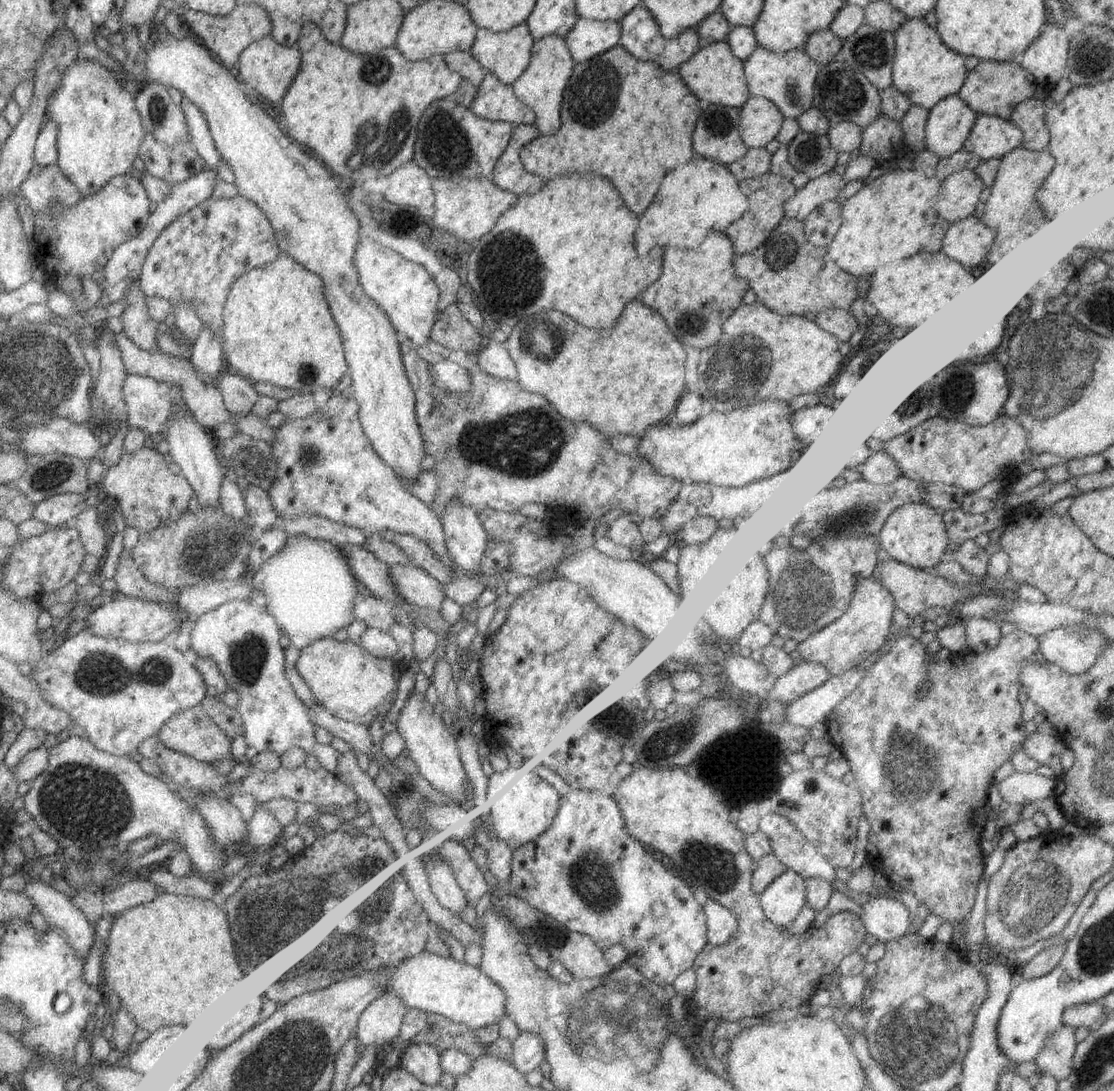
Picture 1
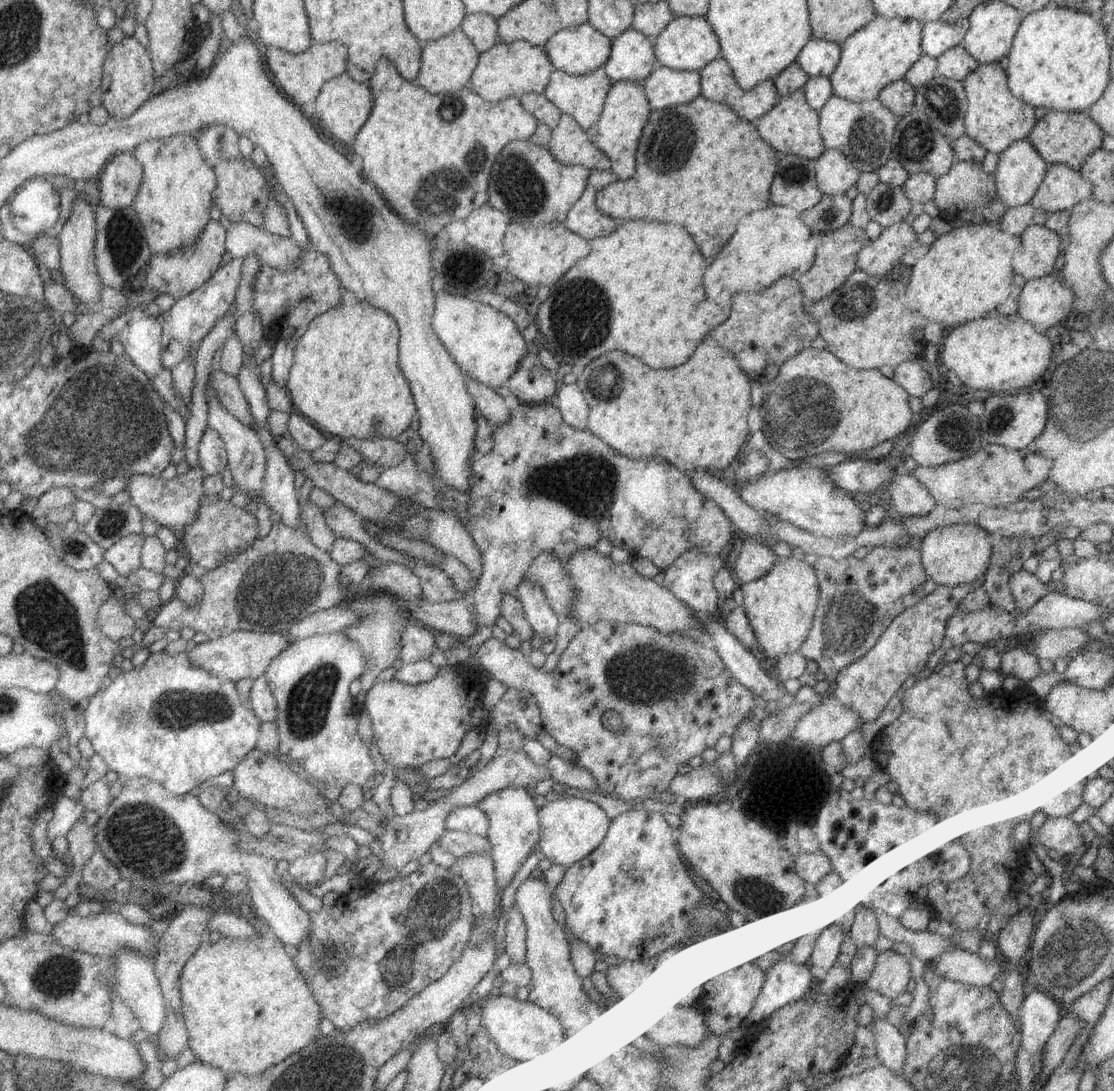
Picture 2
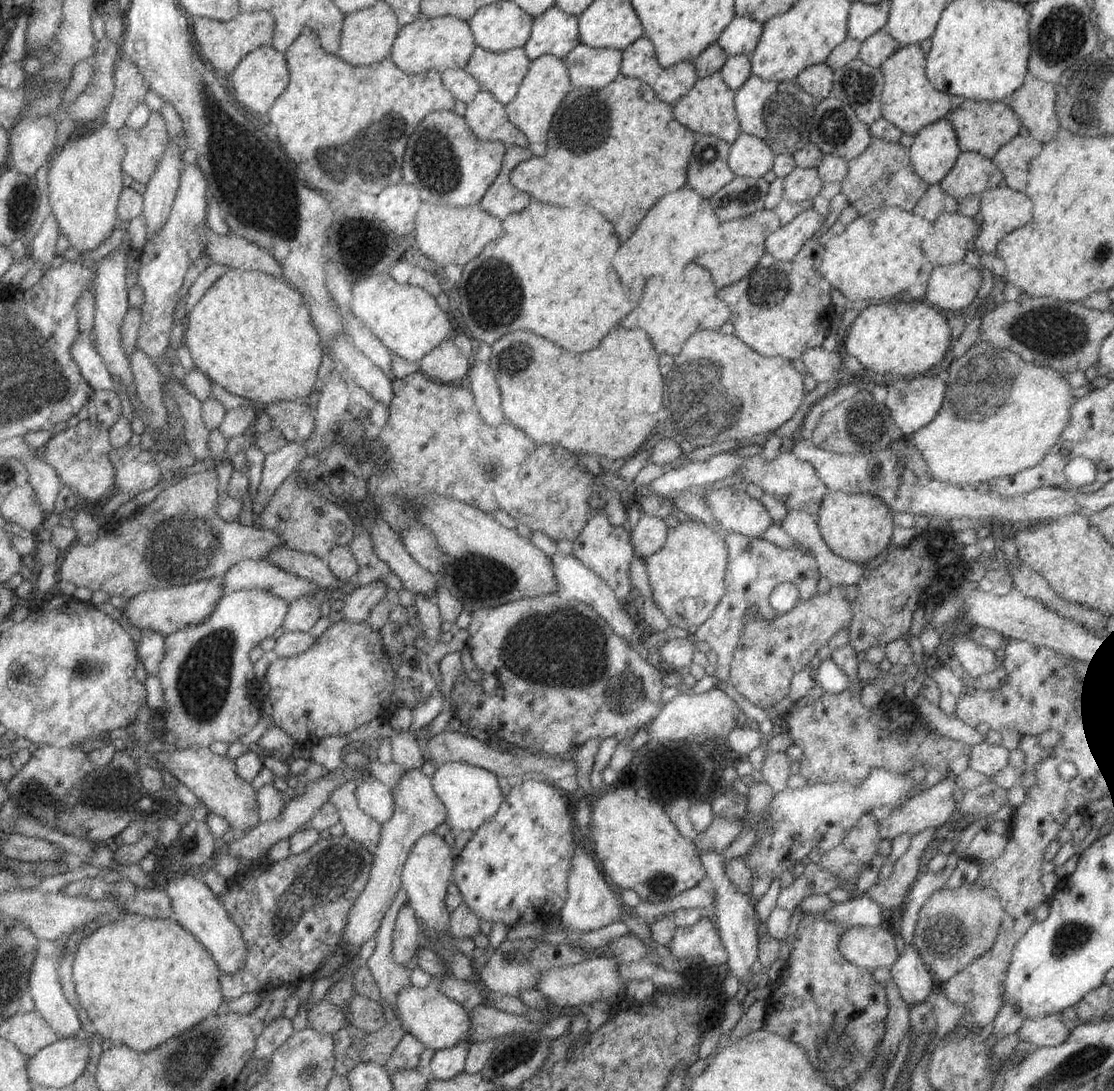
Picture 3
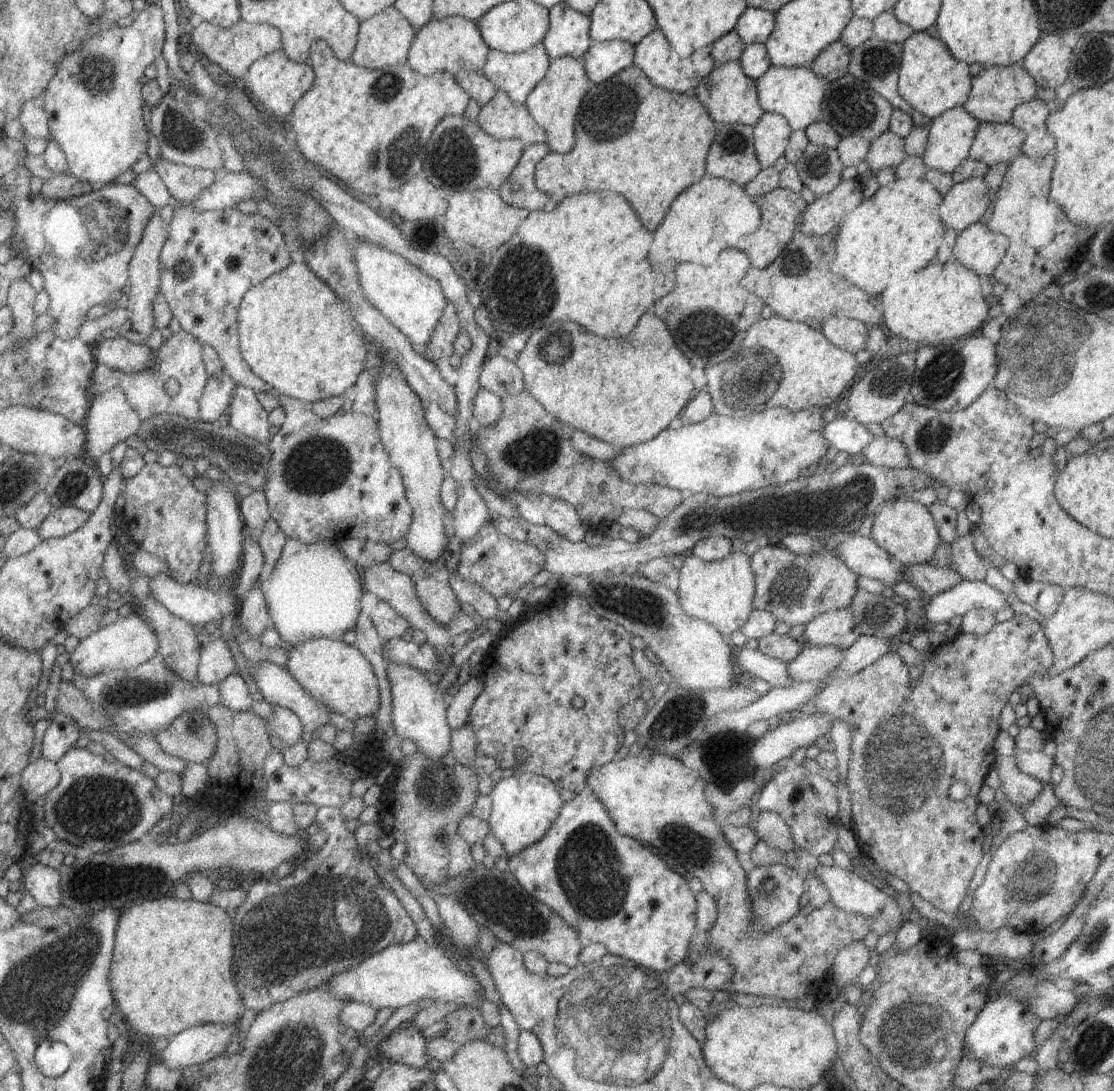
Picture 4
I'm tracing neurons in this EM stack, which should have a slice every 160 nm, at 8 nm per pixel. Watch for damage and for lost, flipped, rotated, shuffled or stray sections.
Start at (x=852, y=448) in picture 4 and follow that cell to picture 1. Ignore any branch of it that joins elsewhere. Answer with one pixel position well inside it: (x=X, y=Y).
(x=811, y=425)

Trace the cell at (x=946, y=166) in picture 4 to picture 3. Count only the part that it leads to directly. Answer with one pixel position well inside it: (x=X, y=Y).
(x=934, y=150)

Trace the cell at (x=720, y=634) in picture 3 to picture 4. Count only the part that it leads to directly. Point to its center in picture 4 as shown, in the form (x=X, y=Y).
(x=795, y=589)

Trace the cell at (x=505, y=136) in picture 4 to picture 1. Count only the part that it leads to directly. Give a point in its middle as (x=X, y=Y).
(x=492, y=101)

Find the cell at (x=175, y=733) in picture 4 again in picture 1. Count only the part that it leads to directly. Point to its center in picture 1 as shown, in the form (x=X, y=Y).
(x=192, y=734)

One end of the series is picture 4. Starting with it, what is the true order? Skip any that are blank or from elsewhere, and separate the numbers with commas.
4, 1, 2, 3

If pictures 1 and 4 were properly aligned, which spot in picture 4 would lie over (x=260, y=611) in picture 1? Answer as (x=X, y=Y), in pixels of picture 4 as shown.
(x=268, y=619)

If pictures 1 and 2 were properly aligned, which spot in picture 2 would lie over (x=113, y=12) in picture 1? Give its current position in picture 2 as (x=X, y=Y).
(x=185, y=48)

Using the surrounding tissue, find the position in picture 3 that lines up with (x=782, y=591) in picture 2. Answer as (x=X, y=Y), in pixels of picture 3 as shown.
(x=683, y=572)

